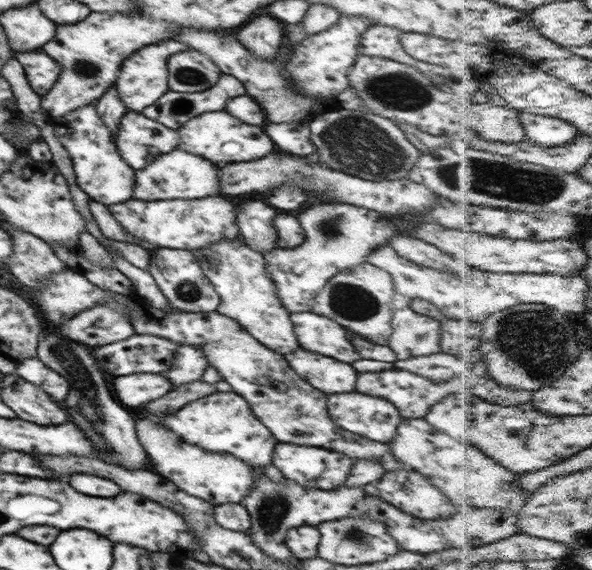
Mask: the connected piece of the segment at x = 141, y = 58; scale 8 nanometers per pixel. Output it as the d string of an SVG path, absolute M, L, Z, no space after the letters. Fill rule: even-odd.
M167 39L163 43L160 41L159 43L142 47L123 61L118 78L113 86L128 111L142 112L146 107L153 105L161 95L165 95L169 91L169 87L165 87L165 81L163 81L163 77L167 77L167 73L163 73L163 67L167 65L169 57L175 55L175 53L187 51L187 49L190 49L187 44Z

